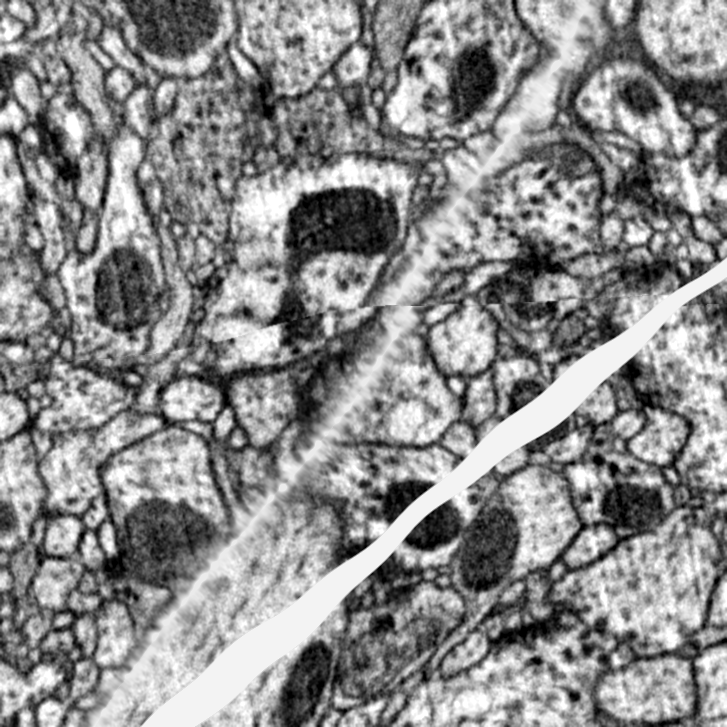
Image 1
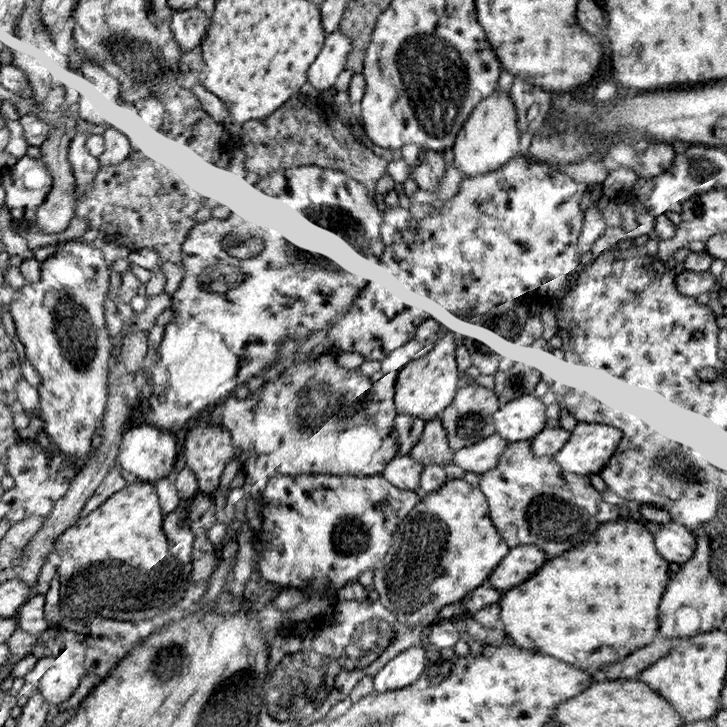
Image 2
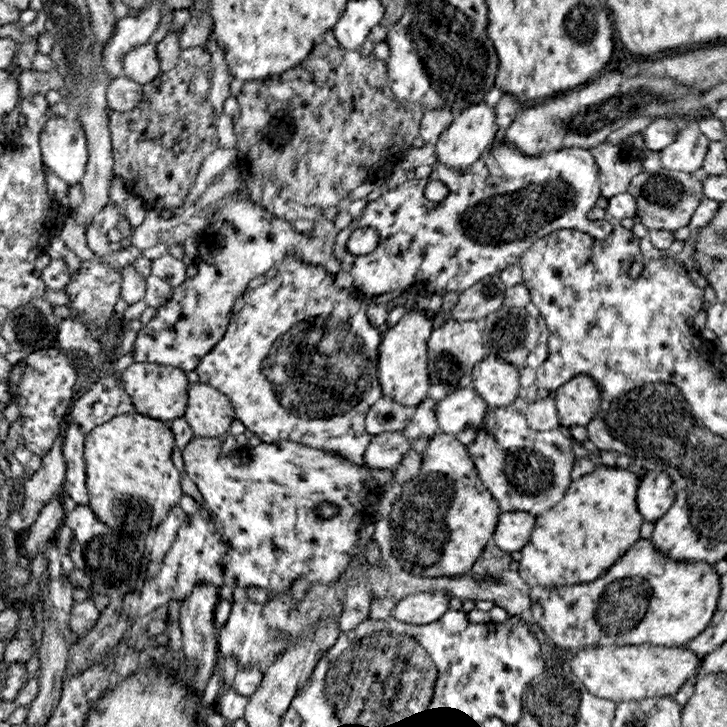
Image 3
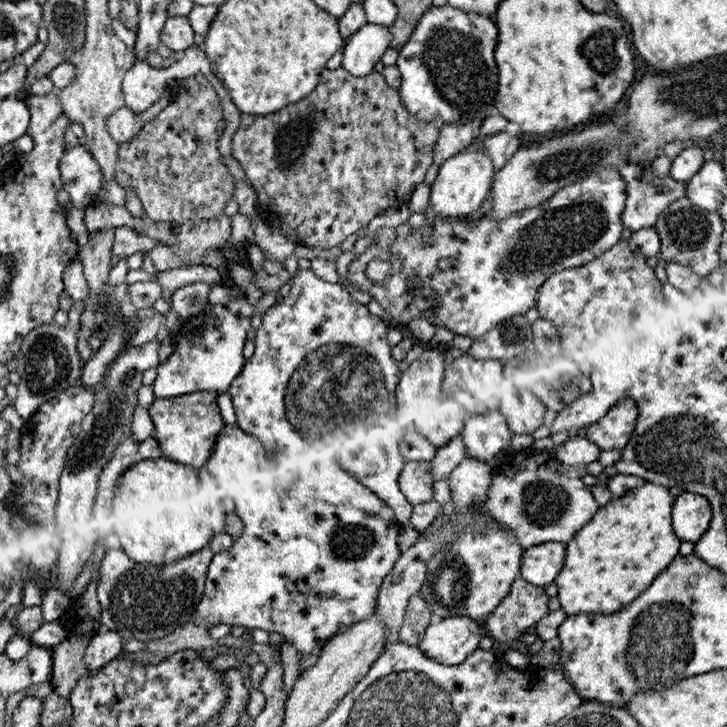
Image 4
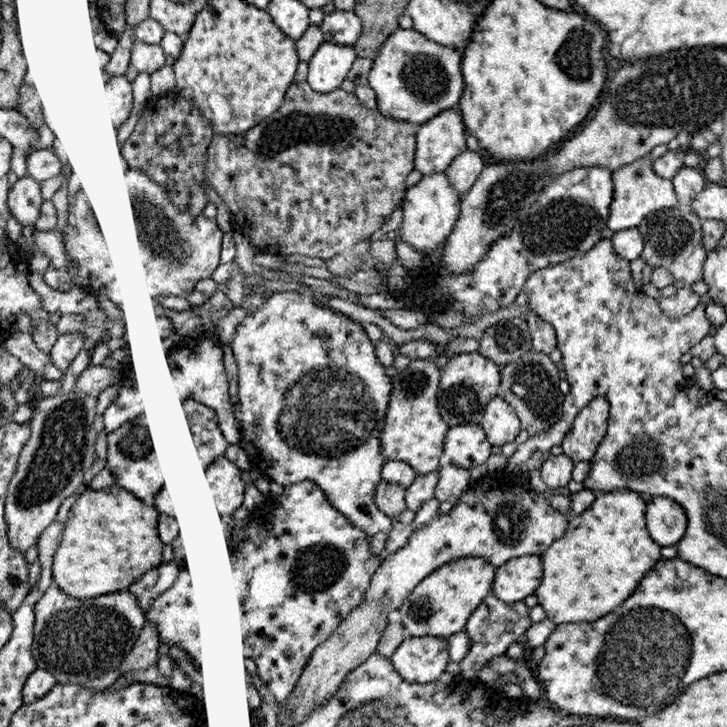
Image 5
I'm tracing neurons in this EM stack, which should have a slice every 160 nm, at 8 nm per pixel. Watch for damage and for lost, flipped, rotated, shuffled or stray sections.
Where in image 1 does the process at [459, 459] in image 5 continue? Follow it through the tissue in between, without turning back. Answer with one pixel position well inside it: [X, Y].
[572, 448]

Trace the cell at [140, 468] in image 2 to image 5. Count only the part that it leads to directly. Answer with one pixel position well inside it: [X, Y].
[144, 454]

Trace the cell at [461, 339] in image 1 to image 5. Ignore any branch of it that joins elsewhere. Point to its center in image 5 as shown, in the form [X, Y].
[415, 432]

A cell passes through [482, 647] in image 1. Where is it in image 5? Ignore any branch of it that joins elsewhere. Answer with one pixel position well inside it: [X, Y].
[422, 660]

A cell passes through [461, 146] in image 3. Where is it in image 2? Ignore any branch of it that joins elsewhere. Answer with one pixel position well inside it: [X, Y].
[494, 139]

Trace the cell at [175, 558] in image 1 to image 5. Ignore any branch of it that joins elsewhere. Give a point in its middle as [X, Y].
[110, 540]

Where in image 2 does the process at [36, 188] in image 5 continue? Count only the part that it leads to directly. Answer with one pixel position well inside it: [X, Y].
[27, 182]

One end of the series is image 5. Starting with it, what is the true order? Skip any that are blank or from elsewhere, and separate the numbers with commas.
5, 4, 3, 2, 1

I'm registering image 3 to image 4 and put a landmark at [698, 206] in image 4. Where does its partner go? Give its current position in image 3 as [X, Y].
[681, 172]

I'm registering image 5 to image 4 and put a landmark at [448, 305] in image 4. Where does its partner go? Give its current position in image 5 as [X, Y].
[432, 315]

